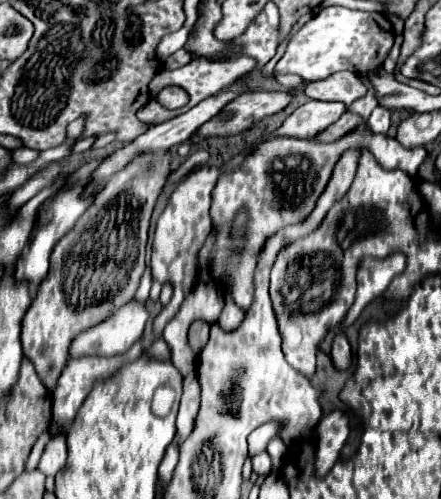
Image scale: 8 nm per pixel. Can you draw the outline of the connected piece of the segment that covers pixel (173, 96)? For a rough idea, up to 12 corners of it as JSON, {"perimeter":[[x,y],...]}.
{"perimeter":[[166,87],[156,101],[166,109],[178,109],[188,103],[182,87]]}

